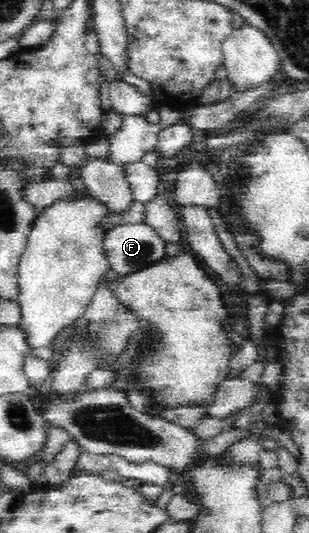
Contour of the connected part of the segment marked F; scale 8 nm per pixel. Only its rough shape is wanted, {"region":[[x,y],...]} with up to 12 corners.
{"region":[[142,223],[106,231],[106,267],[125,276],[168,257]]}

